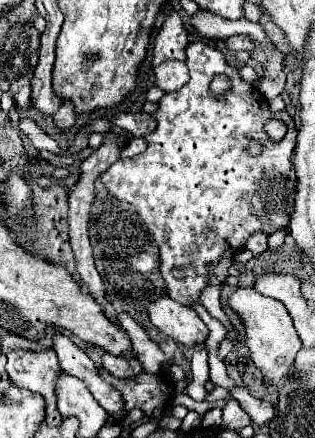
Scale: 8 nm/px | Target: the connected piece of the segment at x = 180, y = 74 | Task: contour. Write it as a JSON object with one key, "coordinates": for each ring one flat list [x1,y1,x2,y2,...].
{"coordinates":[[168,60,156,66,154,74,156,74,156,86,160,86,164,92,174,92,188,82,188,68,180,60]]}

